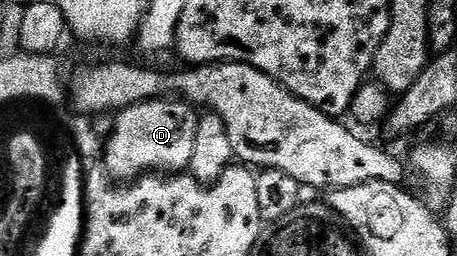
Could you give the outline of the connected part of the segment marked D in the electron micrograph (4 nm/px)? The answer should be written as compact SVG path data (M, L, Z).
M180 98L148 100L116 113L113 132L104 141L104 169L117 182L132 182L146 174L181 174L195 154L199 112Z

